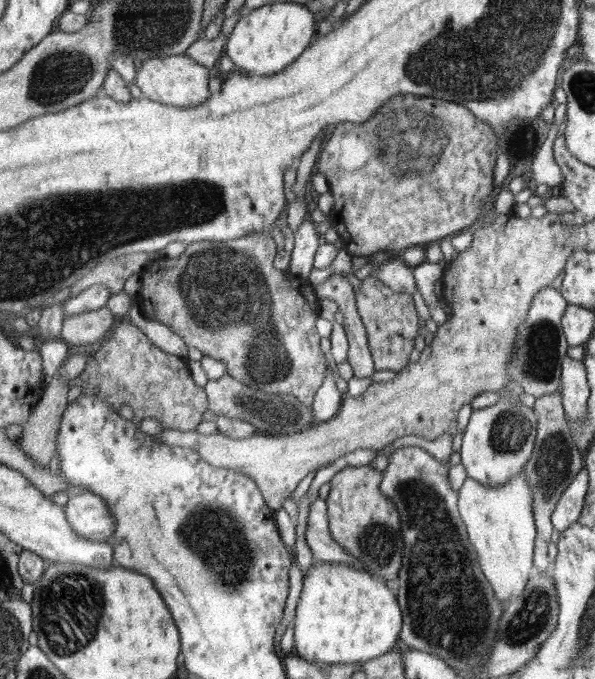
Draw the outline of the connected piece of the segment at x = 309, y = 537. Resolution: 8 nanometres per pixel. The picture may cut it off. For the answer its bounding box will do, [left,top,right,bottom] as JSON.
[306,497,359,567]

